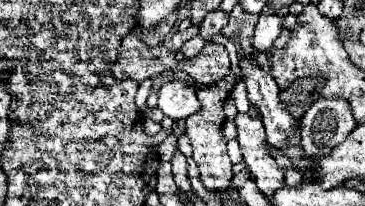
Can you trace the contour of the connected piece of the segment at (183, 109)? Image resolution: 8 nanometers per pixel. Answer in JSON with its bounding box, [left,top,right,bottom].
[157,81,201,121]

